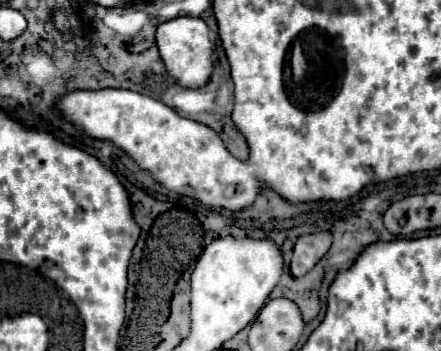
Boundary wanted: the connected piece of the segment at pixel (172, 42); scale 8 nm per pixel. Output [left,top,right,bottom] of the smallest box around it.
[155,16,213,88]

